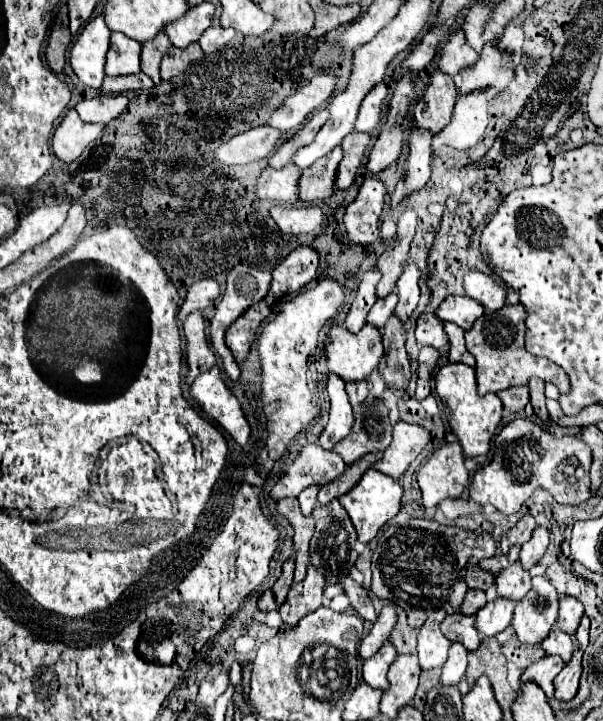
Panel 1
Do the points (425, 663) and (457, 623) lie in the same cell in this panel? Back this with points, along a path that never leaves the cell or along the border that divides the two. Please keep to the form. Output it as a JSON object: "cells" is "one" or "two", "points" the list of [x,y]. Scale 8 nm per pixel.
{"cells":"two","points":[[447,615],[442,620],[440,628],[442,634],[453,643]]}

